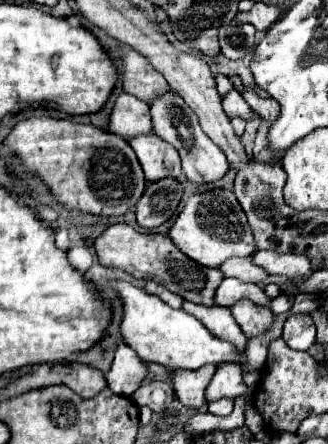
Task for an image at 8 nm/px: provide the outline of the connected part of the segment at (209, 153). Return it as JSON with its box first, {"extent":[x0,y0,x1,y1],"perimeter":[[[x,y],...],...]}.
{"extent":[149,90,229,184],"perimeter":[[[169,90],[169,92],[163,92],[161,96],[155,96],[153,102],[149,104],[149,112],[151,112],[151,122],[153,122],[153,134],[163,138],[165,142],[169,142],[179,152],[181,164],[183,164],[183,174],[191,182],[197,182],[197,184],[215,182],[229,170],[229,162],[227,162],[223,150],[217,144],[213,144],[211,138],[203,132],[195,110],[191,110],[183,102],[183,98],[179,98],[179,94]]]}

